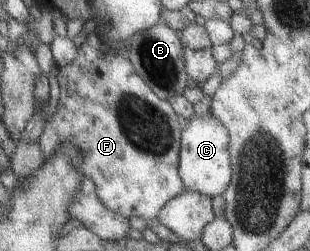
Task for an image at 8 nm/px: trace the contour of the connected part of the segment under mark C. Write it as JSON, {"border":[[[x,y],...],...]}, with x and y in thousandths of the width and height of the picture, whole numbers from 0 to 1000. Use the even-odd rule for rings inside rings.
{"border":[[[677,442],[665,458],[619,458],[606,498],[587,514],[584,645],[577,681],[600,757],[655,769],[671,785],[716,781],[752,721],[755,677],[742,618],[742,534]]]}

